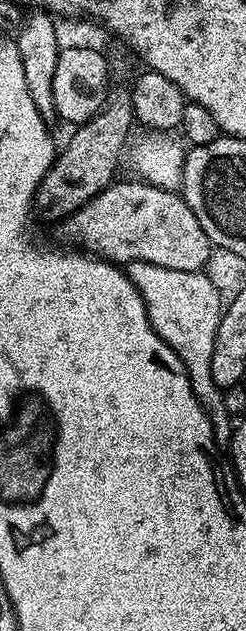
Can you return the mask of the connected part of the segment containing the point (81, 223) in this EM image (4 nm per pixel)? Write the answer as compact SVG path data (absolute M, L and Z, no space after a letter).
M137 178L129 179L109 184L80 210L65 217L66 236L74 243L71 245L119 266L143 260L168 266L168 270L203 271L212 245L186 199L177 191L158 188Z

